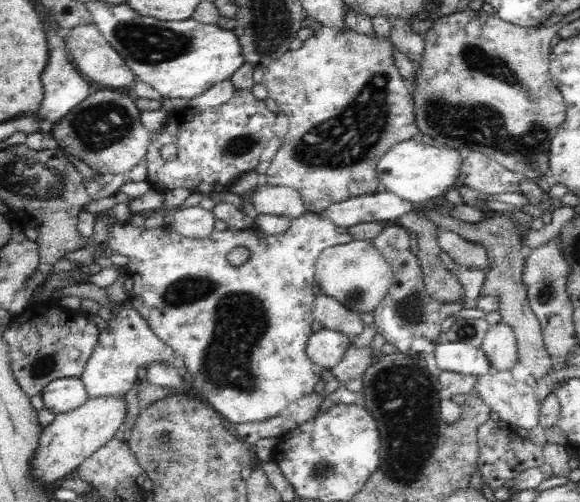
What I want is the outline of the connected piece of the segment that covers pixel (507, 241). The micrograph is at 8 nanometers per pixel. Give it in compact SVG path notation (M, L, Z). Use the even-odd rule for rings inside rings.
M439 206L413 209L411 213L422 215L438 225L441 230L459 234L463 239L482 245L489 256L489 269L486 271L479 296L493 296L499 298L499 311L502 322L514 329L518 343L518 359L529 369L536 381L544 378L553 369L552 359L545 347L541 322L535 316L535 312L529 306L527 300L527 286L523 282L522 275L526 258L532 253L524 245L524 232L517 225L513 215L506 212L492 213L483 221L477 223L465 222L443 212Z

